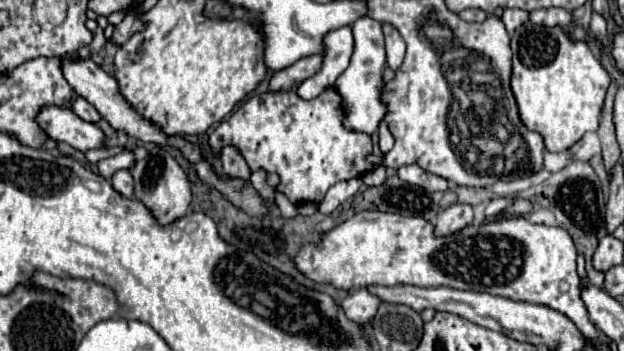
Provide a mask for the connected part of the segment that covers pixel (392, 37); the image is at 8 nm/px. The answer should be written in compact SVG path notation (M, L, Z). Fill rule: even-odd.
M384 24L384 36L386 36L386 64L392 70L398 70L406 54L406 42L402 42L402 36L390 24Z

